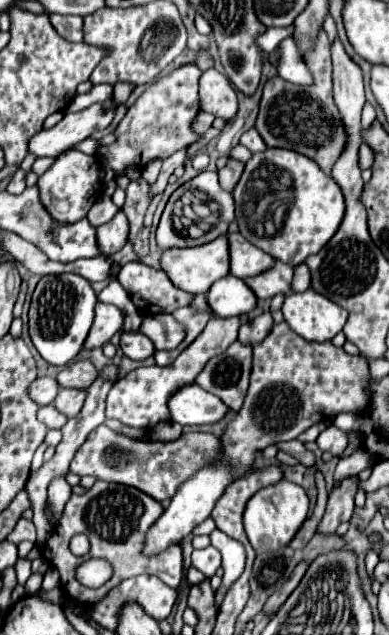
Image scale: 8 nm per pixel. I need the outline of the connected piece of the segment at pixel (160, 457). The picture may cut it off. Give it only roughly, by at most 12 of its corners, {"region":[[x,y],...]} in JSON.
{"region":[[106,425],[70,471],[130,485],[156,501],[218,459],[212,433],[134,441]]}

